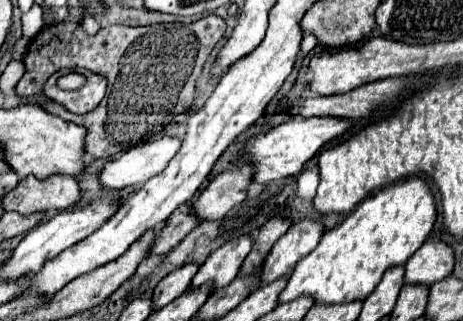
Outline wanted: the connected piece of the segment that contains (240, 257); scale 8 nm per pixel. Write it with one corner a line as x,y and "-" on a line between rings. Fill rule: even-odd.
237,237
225,243
223,247
213,251
207,257
207,261
199,267
199,271
191,281
191,289
209,281
213,283
213,291
229,285
237,277
239,267
249,251
251,251
251,237

